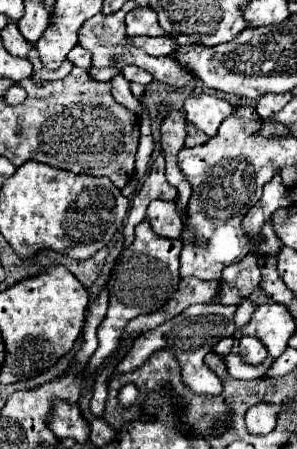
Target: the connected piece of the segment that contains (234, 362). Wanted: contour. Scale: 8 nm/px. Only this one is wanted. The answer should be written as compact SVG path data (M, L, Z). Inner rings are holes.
M233 351L225 357L225 365L227 365L231 377L259 379L259 377L263 377L263 373L267 373L267 369L273 365L273 361L271 361L271 357L267 357L267 361L263 361L263 365L247 365L243 359L239 359L239 353Z

